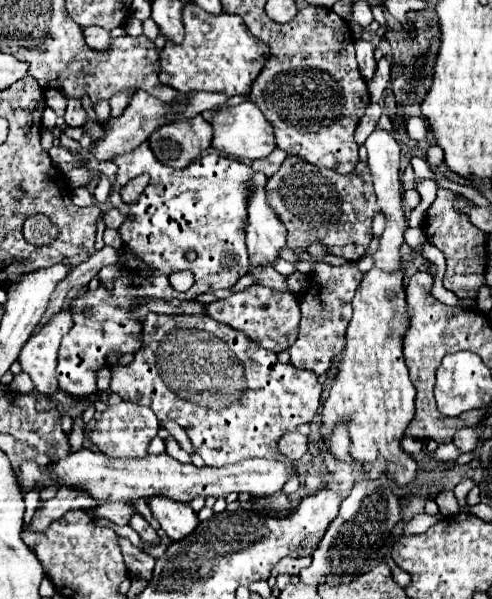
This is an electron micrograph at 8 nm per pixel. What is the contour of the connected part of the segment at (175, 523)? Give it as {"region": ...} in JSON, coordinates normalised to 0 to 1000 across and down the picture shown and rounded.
{"region":[[[297,830],[297,840],[309,853],[309,863],[350,903],[374,900],[402,876],[402,860],[382,840],[362,840],[341,830]]]}

